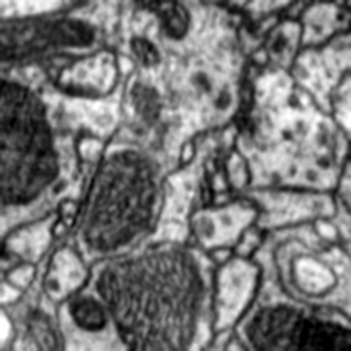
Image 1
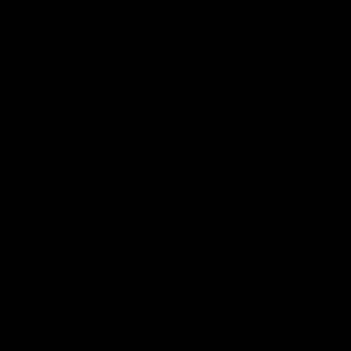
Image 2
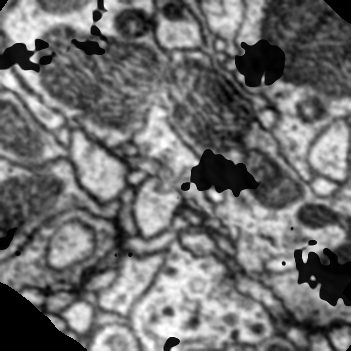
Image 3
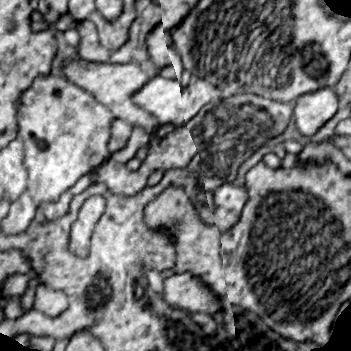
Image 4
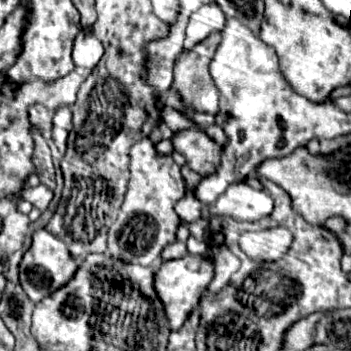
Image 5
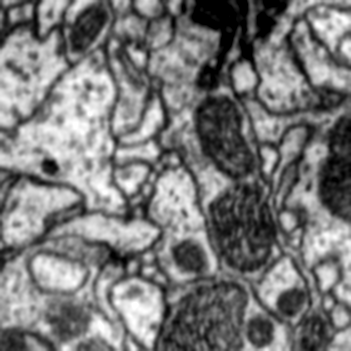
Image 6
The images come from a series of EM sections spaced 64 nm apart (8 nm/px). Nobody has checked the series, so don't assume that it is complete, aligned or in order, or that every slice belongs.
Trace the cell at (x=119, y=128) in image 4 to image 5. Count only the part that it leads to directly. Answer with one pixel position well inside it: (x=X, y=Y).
(x=202, y=154)

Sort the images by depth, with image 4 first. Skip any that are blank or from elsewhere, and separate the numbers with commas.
4, 1, 3, 6, 5

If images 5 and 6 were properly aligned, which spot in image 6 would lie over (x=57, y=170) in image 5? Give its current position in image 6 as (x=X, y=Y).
(x=272, y=194)

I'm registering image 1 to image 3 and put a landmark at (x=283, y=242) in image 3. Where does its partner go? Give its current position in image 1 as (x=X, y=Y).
(x=186, y=65)

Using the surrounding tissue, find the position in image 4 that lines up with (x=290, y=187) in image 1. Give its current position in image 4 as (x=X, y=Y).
(x=85, y=97)

